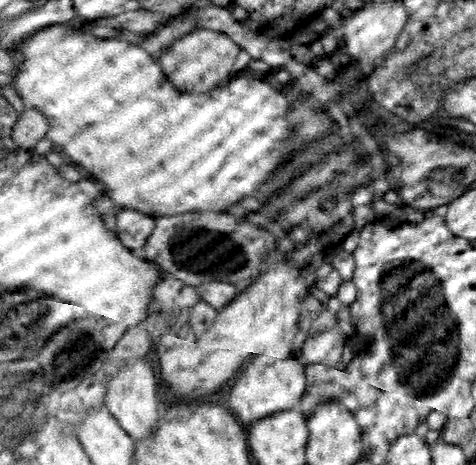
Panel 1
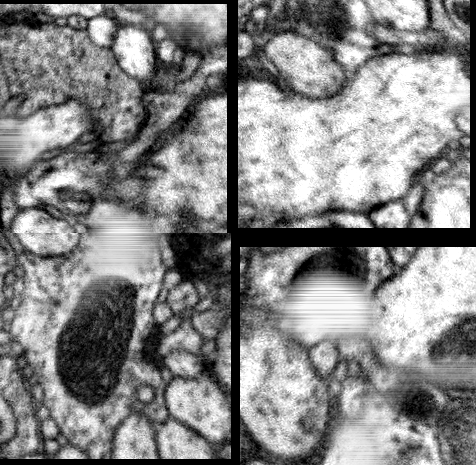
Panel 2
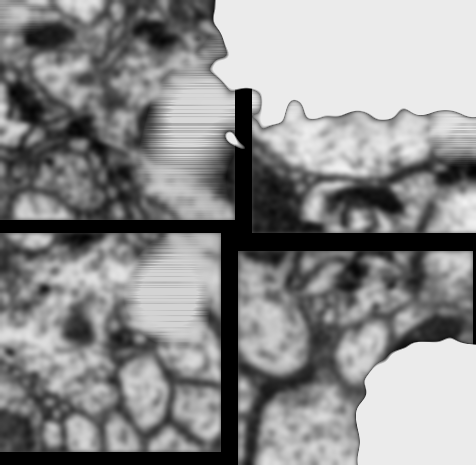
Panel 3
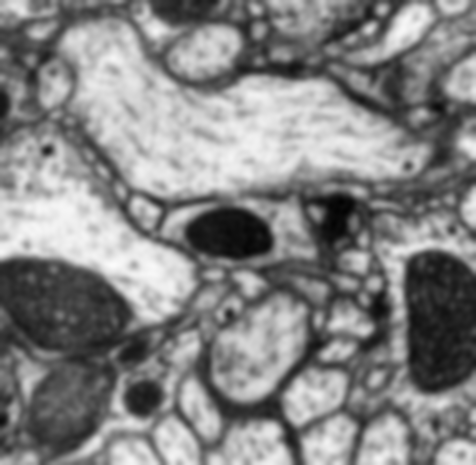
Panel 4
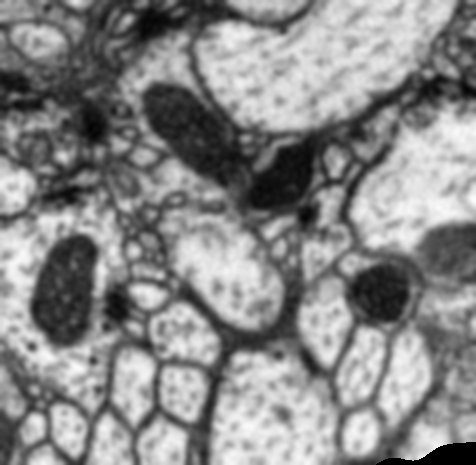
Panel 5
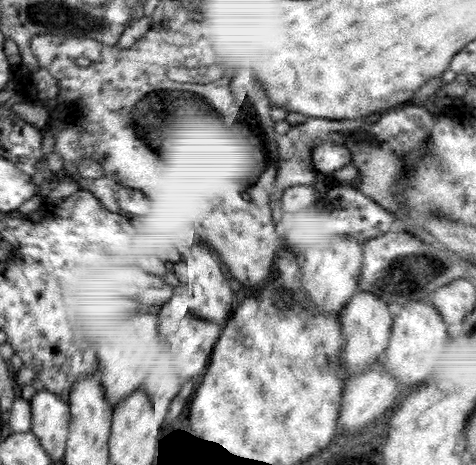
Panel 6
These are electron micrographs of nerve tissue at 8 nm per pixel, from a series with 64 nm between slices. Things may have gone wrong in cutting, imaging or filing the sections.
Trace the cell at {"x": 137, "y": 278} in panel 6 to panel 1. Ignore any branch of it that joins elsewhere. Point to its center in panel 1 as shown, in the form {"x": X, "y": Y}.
{"x": 326, "y": 349}

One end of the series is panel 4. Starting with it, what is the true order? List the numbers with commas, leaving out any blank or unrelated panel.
4, 2, 1, 5, 3, 6

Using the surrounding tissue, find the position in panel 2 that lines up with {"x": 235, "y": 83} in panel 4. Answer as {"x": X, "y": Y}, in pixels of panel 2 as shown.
{"x": 279, "y": 97}

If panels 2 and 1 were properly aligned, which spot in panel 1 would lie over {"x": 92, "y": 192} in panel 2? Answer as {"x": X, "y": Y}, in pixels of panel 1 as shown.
{"x": 429, "y": 173}

